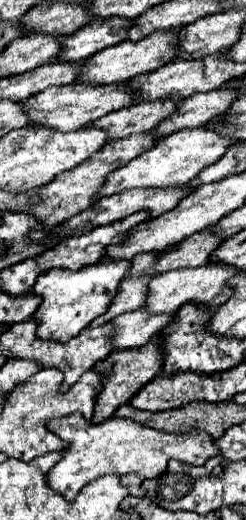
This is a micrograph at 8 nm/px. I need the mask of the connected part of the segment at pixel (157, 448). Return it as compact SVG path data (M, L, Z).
M82 414L66 416L64 420L52 420L48 426L64 442L68 442L64 458L48 472L48 484L52 490L60 492L66 500L72 500L84 484L104 474L140 474L142 478L154 478L166 472L168 460L180 460L186 464L202 466L206 460L220 454L214 438L202 430L192 430L186 434L168 434L148 426L138 424L136 420L108 418L100 424L92 424Z

